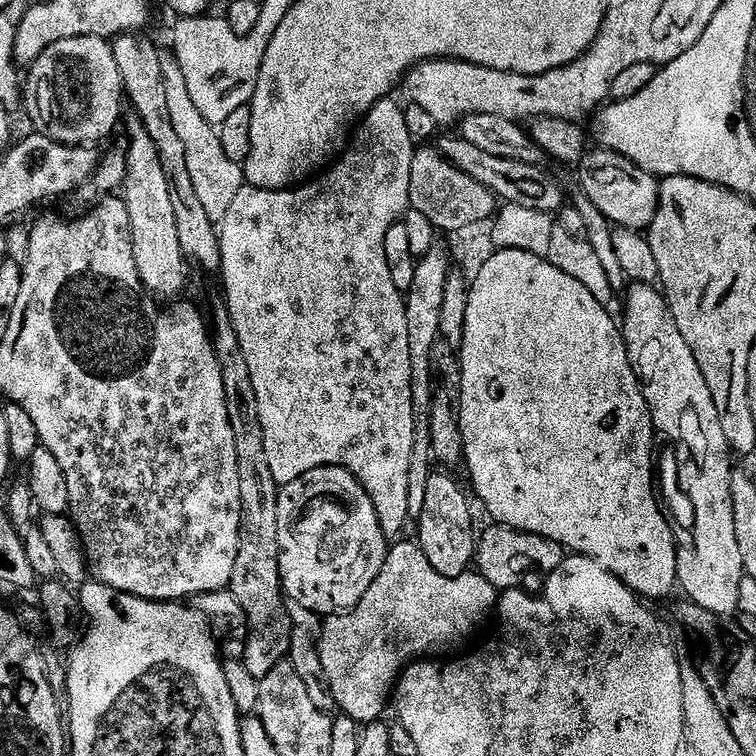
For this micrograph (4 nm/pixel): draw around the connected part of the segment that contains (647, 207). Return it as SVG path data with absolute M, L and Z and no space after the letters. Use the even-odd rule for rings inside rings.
M597 147L595 151L585 151L578 163L578 179L585 194L590 198L590 202L594 202L594 206L598 206L598 210L602 210L602 214L613 226L643 233L654 222L658 210L660 180L622 154L609 152L602 147Z

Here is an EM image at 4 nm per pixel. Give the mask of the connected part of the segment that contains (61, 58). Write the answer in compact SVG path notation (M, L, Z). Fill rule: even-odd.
M79 36L54 42L27 69L23 85L24 108L32 119L33 129L50 136L59 144L95 145L104 140L116 128L120 120L120 103L125 103L124 83L118 74L118 62L114 62L112 45L103 36Z

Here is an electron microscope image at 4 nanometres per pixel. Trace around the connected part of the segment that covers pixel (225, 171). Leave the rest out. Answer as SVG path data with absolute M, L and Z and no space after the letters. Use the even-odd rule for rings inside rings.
M162 55L162 78L166 82L166 98L170 109L170 119L174 122L174 130L182 137L182 146L186 146L186 170L190 170L190 182L194 182L194 191L202 201L206 210L206 218L219 222L226 218L226 210L234 203L238 190L246 186L243 167L230 158L226 158L226 150L222 150L219 131L202 118L198 106L194 106L194 98L190 98L190 89L186 86L186 77L182 75L182 66L175 55Z

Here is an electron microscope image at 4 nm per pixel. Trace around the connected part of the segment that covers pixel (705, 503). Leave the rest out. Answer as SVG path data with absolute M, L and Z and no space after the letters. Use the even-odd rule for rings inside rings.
M633 283L627 289L623 300L622 331L630 366L640 379L640 389L644 391L646 406L652 415L653 429L659 435L661 432L662 435L669 436L677 444L676 476L680 479L689 502L692 503L692 545L679 549L676 558L676 579L682 592L684 588L685 594L688 595L685 597L691 603L702 606L710 614L721 618L735 617L740 611L738 590L745 575L742 554L738 550L738 537L734 535L734 506L730 498L734 465L728 461L730 449L726 442L726 434L722 434L722 422L718 422L714 398L710 398L710 386L706 386L706 378L702 370L698 370L698 362L694 362L694 354L686 338L682 338L682 330L678 330L678 322L674 322L674 314L659 287Z

